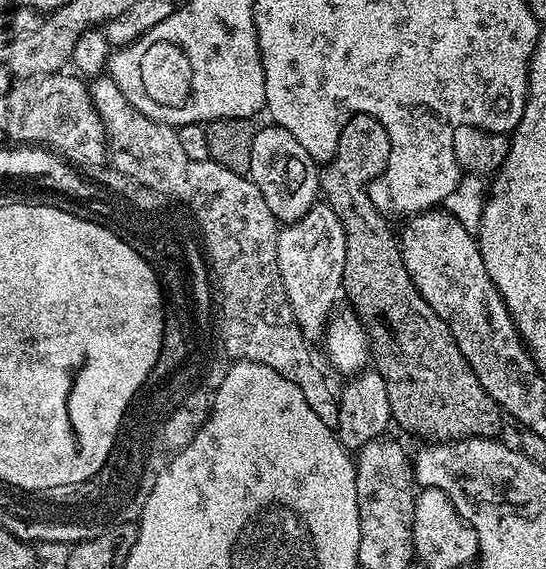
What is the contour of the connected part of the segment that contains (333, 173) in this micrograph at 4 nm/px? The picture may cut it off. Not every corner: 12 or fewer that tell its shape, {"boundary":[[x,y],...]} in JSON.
{"boundary":[[350,125],[321,192],[391,419],[498,437],[499,404],[421,298],[367,185],[385,126]]}

